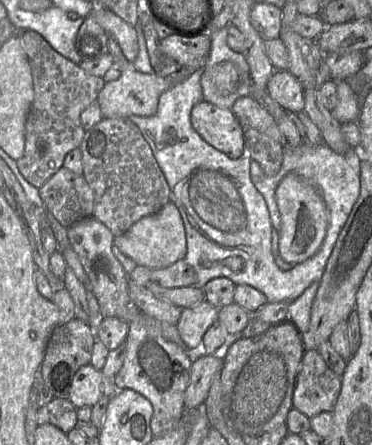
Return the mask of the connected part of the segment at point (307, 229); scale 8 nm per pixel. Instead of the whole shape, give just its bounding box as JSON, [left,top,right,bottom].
[275,173,329,264]

